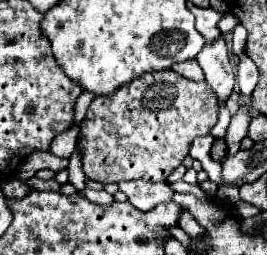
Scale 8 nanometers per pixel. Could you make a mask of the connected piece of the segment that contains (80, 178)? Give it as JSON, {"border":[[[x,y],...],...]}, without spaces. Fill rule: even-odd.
{"border":[[[74,152],[74,154],[70,156],[70,168],[68,168],[70,178],[68,178],[68,182],[70,182],[72,186],[76,186],[78,192],[82,192],[82,190],[86,188],[85,175],[78,164],[80,164],[80,156],[76,156],[76,152]]]}

